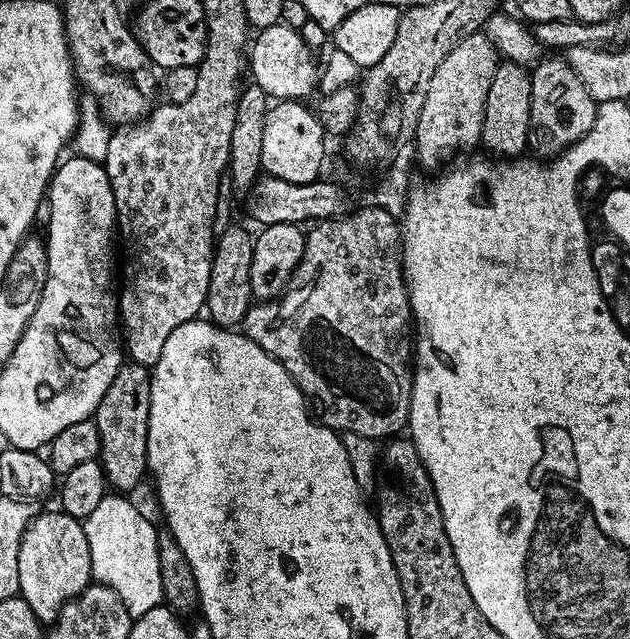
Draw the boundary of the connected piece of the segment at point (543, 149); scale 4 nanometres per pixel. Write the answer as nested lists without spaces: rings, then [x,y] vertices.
[[[544,57],[542,60],[536,61],[533,69],[530,71],[531,107],[529,108],[529,128],[531,129],[531,136],[529,146],[532,151],[535,149],[540,154],[536,155],[543,160],[554,159],[556,156],[562,154],[567,147],[587,135],[589,128],[593,128],[597,105],[593,100],[593,96],[589,96],[589,88],[585,88],[585,84],[581,84],[577,72],[573,72],[573,68],[567,62],[566,57],[547,57],[551,58],[545,59],[546,57]]]

